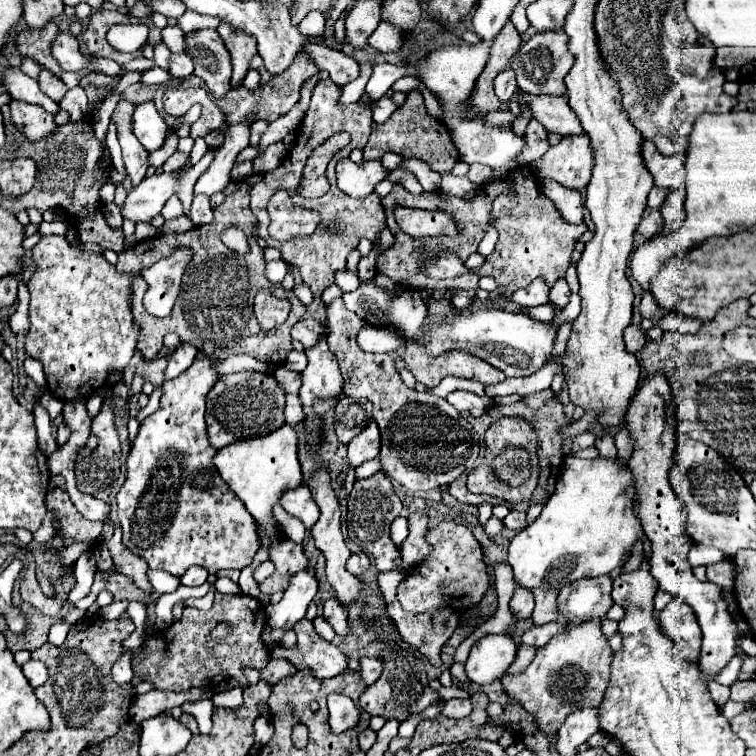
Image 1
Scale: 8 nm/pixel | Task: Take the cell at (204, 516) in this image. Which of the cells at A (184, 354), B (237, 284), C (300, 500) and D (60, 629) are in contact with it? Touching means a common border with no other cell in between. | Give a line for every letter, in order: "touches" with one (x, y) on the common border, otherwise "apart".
A: touches (184, 371)
B: touches (206, 357)
C: apart
D: apart

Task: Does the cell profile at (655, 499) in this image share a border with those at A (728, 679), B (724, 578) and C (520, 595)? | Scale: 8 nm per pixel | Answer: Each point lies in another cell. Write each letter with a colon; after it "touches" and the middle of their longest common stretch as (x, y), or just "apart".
A: touches (721, 671)
B: touches (713, 582)
C: apart

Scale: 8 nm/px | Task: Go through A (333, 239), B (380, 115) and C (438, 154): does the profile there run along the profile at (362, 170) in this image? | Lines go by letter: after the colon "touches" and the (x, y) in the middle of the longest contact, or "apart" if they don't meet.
A: touches (347, 193)
B: apart
C: touches (372, 159)

